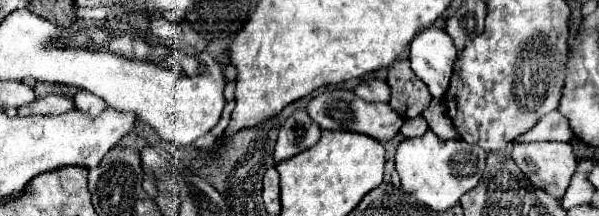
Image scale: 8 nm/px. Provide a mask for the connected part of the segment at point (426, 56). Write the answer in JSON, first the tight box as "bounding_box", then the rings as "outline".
{"bounding_box":[410,28,456,98],"outline":[[[426,28],[410,42],[410,68],[434,98],[442,98],[448,90],[456,54],[452,40],[440,28]]]}

